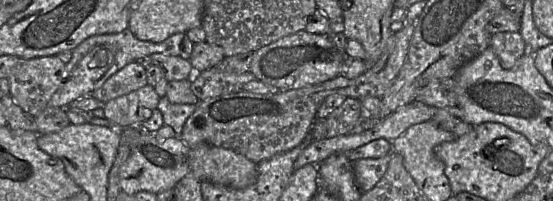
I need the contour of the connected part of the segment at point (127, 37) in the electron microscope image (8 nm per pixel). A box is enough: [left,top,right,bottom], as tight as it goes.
[48,29,185,108]

